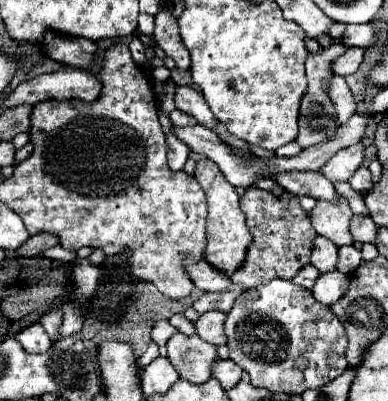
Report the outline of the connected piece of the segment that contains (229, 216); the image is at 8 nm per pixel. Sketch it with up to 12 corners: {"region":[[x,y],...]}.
{"region":[[210,159],[196,161],[208,197],[206,261],[232,275],[252,235],[238,193]]}

